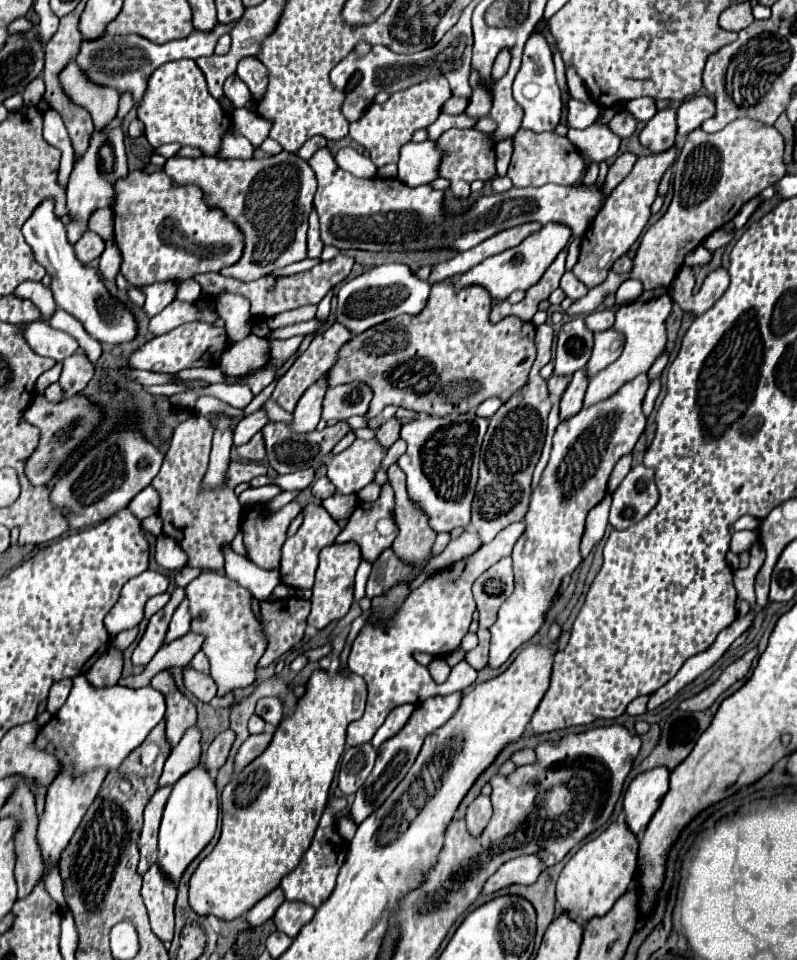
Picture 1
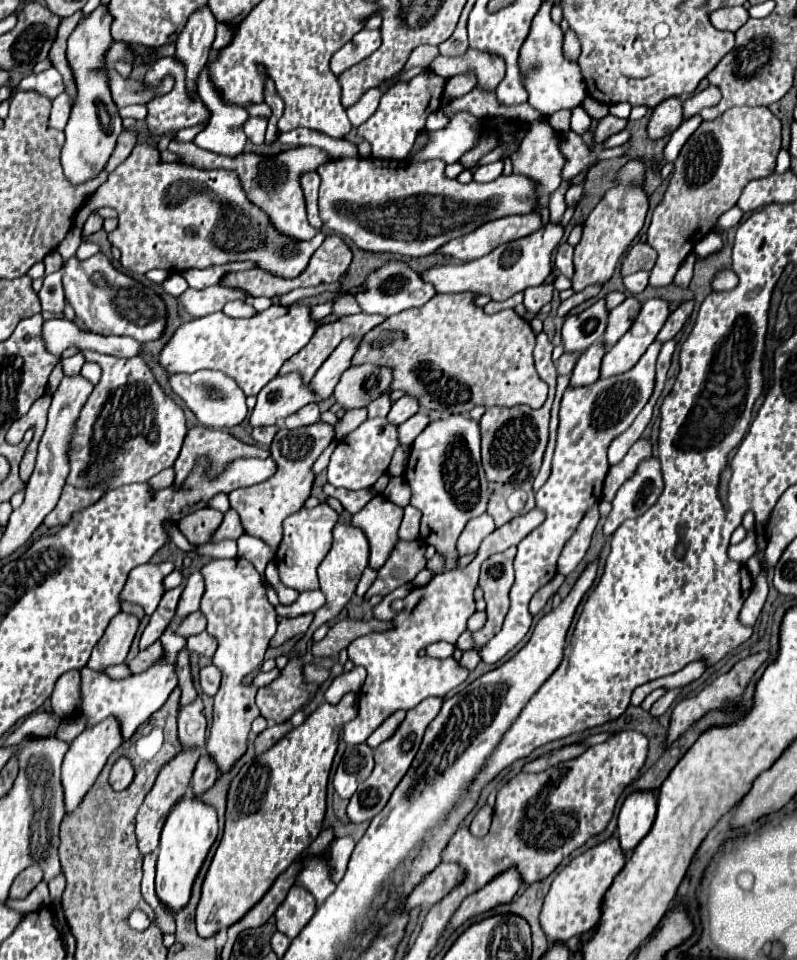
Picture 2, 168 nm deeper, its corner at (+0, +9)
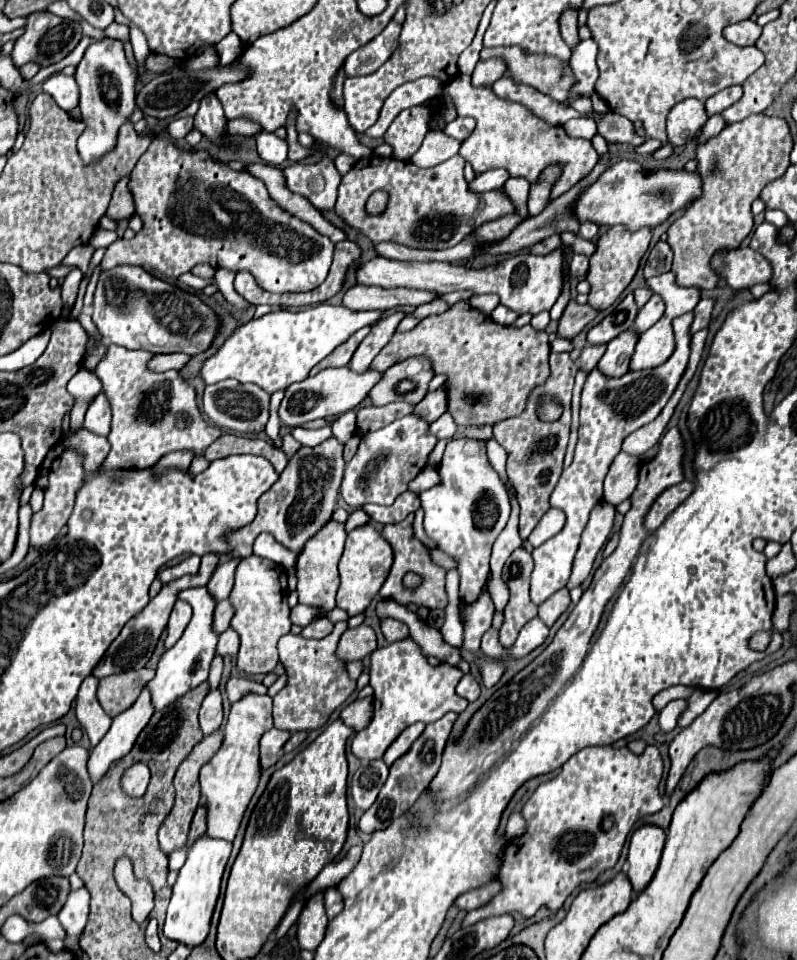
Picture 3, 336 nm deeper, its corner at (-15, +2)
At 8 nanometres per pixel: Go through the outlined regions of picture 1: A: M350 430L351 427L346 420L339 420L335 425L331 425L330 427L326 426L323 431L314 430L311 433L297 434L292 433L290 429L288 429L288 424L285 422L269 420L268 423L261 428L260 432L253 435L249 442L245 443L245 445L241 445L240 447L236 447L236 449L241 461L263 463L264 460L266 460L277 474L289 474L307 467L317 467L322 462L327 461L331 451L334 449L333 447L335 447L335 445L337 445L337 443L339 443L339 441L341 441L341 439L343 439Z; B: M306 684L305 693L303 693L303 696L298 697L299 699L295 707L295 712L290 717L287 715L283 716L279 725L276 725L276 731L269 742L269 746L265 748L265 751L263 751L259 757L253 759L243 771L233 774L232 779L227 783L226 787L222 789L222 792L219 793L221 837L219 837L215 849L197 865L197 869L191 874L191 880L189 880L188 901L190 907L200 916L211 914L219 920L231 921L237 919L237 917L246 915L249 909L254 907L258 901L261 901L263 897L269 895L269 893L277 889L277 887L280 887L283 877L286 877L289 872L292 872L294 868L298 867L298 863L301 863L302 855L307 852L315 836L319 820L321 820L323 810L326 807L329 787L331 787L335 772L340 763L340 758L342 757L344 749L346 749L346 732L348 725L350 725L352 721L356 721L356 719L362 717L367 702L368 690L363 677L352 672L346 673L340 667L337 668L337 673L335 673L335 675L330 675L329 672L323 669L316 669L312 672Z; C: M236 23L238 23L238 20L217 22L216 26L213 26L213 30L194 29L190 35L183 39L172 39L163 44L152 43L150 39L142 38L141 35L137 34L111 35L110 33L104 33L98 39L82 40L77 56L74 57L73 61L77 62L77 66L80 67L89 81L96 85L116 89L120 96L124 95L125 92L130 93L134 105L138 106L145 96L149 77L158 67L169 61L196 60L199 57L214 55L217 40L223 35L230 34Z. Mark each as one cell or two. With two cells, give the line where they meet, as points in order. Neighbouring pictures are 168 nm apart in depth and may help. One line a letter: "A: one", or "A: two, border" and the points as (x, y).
A: two, border (260, 431), (264, 445), (266, 459)
B: one
C: one

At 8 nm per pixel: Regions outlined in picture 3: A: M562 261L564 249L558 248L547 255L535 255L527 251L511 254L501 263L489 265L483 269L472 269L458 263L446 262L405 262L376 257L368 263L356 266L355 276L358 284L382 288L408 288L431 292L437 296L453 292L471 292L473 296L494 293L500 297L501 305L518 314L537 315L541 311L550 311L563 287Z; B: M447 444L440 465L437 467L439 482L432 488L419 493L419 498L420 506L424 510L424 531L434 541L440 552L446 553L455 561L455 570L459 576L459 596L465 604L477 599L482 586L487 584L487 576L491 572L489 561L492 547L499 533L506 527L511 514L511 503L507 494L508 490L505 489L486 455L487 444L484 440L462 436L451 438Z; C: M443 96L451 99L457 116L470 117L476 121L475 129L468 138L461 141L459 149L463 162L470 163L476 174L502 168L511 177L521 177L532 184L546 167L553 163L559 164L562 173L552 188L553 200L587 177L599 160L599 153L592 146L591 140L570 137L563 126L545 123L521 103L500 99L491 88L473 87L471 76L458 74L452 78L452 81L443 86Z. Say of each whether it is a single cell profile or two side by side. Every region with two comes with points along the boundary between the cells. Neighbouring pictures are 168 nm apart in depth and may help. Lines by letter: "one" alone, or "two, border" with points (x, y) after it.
A: one
B: one
C: one

